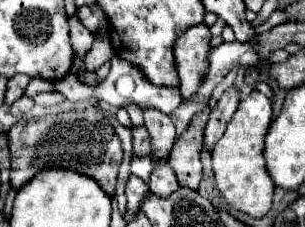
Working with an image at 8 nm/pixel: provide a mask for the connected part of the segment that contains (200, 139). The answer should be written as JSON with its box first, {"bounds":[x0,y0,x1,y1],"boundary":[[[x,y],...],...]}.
{"bounds":[170,107,210,189],"boundary":[[[204,107],[200,113],[196,113],[188,129],[178,137],[170,151],[170,165],[176,171],[180,185],[188,189],[196,189],[200,183],[200,153],[204,145],[204,127],[208,123],[210,111],[210,107]]]}

